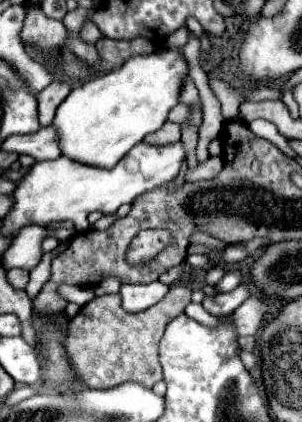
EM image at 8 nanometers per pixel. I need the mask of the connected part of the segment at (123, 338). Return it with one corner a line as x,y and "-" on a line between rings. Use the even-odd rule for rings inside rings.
183,283
173,285
165,299
139,313
127,313
121,307
119,293
95,297
91,303
83,305
81,311
69,321
63,347
67,351
73,373
83,385
93,389
111,389
127,381
153,387
157,381
161,381
161,365
157,353
159,341
167,323
179,317
189,303
191,289

